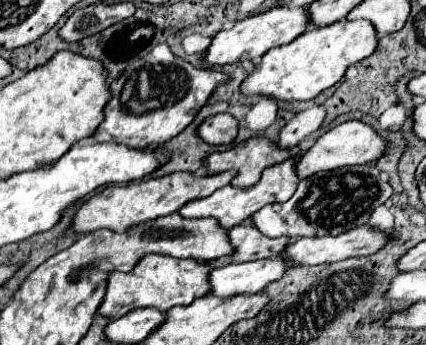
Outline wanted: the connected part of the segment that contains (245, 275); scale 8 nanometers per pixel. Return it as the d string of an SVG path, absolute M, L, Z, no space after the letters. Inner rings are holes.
M263 259L249 263L233 263L229 267L213 269L209 275L211 295L227 299L241 293L257 293L265 285L277 281L289 265L281 259Z

